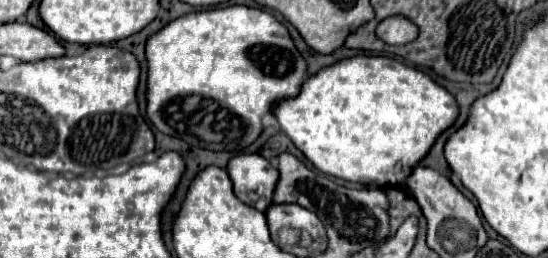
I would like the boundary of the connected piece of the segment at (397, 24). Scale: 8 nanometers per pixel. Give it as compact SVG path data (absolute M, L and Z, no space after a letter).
M388 18L378 26L378 36L386 42L386 44L406 44L412 42L418 36L418 28L414 24L410 24L408 18Z

